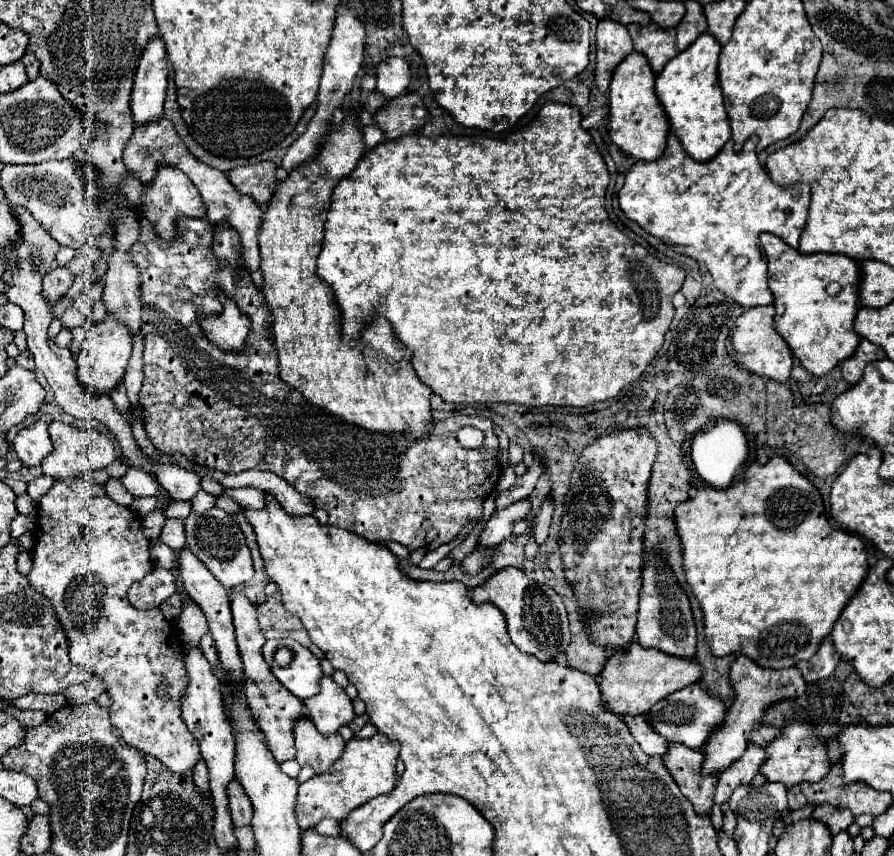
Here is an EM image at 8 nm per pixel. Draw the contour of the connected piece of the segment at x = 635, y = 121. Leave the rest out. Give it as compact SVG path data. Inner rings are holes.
M632 52L628 58L624 58L618 68L614 70L612 82L610 82L610 106L608 106L608 132L612 142L628 156L644 162L652 162L664 154L666 148L666 136L668 136L668 120L664 116L664 110L654 96L654 72L648 66L648 60Z

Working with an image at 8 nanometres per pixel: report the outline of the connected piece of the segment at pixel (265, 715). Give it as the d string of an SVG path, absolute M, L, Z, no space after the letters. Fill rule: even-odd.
M238 592L238 594L230 596L230 606L232 606L232 616L234 616L236 642L238 642L238 650L240 650L240 658L242 658L244 692L246 692L246 700L248 700L248 706L252 710L252 716L258 722L260 730L264 732L276 762L294 760L294 754L296 754L296 750L294 750L294 726L296 726L296 722L300 722L302 718L308 716L306 706L300 698L296 698L294 694L288 694L288 690L284 690L284 686L280 686L280 682L276 682L276 678L272 678L268 666L264 666L262 644L266 642L266 638L260 632L254 604L242 592Z

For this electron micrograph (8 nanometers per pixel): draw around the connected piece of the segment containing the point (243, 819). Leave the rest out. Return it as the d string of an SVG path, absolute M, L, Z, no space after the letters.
M234 780L232 782L232 790L230 792L230 806L232 806L232 818L234 824L240 826L250 826L252 822L252 804L250 798L244 794L244 790L240 790L240 784Z

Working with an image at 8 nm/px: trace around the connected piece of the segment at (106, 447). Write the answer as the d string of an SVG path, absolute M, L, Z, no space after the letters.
M52 422L48 426L48 432L50 432L50 440L52 440L52 454L48 454L42 460L42 470L48 476L72 478L78 474L90 474L94 470L106 468L116 458L112 440L106 434L100 434L96 430L80 430L70 424L64 424L64 422Z

